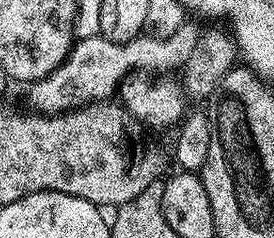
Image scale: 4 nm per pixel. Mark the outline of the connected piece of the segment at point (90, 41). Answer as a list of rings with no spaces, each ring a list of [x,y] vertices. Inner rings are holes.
[[[184,23],[168,37],[140,35],[132,41],[113,43],[98,35],[83,35],[71,46],[71,54],[62,61],[48,77],[30,82],[26,86],[27,101],[39,115],[70,113],[95,101],[105,101],[116,96],[117,90],[132,76],[134,69],[144,69],[147,75],[167,75],[170,69],[182,70],[185,59],[189,59],[197,43],[200,26]],[[116,88],[116,89],[115,89]]]

